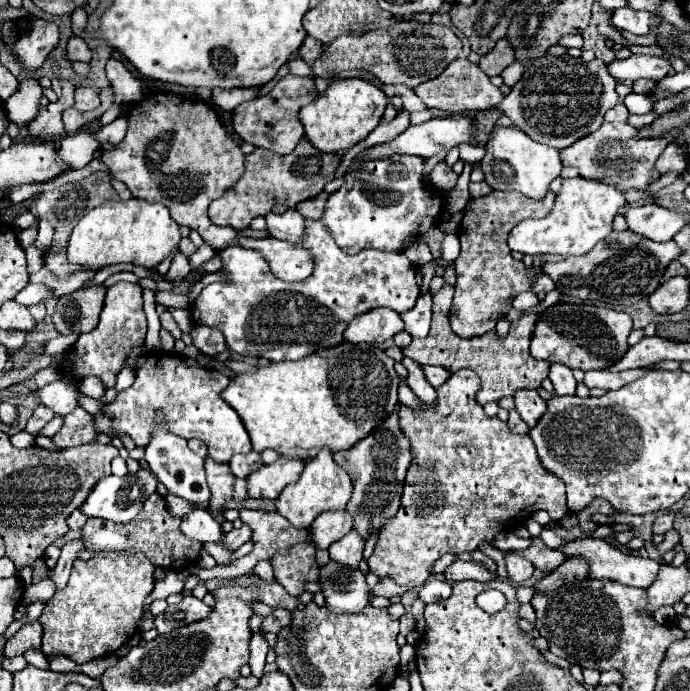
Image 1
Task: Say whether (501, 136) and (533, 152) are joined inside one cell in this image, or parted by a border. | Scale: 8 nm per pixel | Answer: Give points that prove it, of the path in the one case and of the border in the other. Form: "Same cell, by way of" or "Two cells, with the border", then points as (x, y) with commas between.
Same cell, by way of (518, 149)

